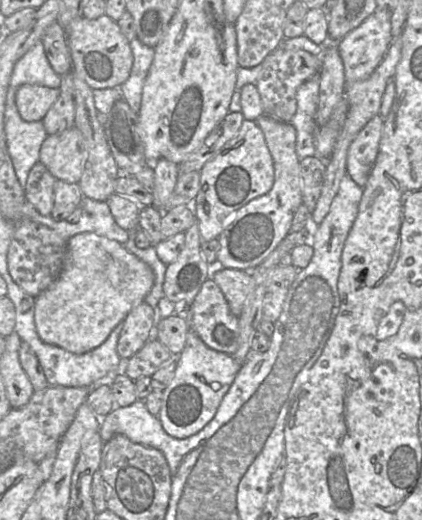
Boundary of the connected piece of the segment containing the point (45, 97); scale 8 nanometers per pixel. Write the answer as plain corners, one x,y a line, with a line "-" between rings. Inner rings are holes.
24,84
16,92
16,106
24,121
40,121
60,96
60,90

